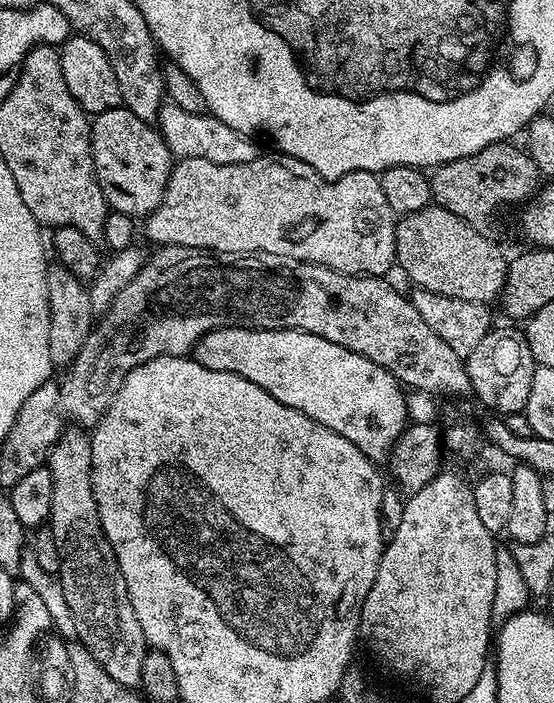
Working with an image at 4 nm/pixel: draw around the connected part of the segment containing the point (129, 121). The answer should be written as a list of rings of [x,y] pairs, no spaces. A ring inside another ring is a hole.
[[[111,108],[91,117],[92,157],[109,209],[133,218],[147,218],[166,194],[174,157],[159,131],[129,108]]]

